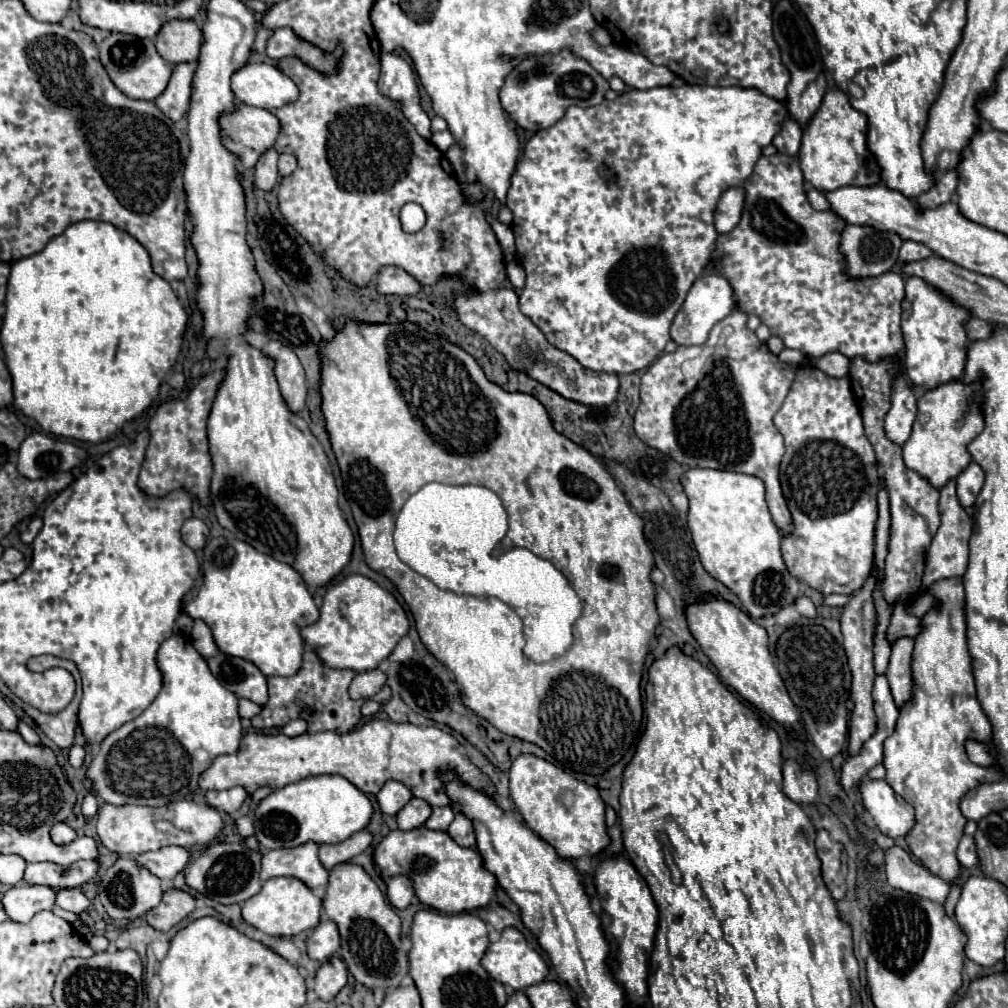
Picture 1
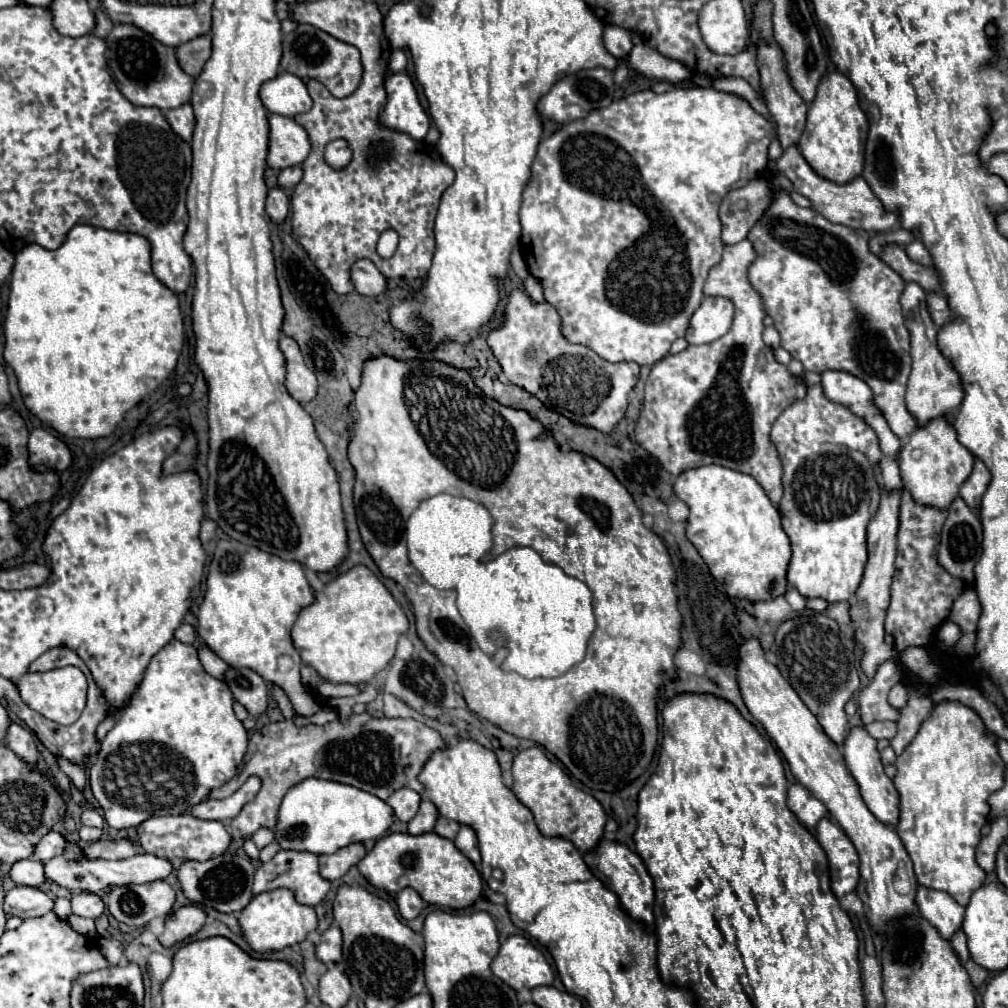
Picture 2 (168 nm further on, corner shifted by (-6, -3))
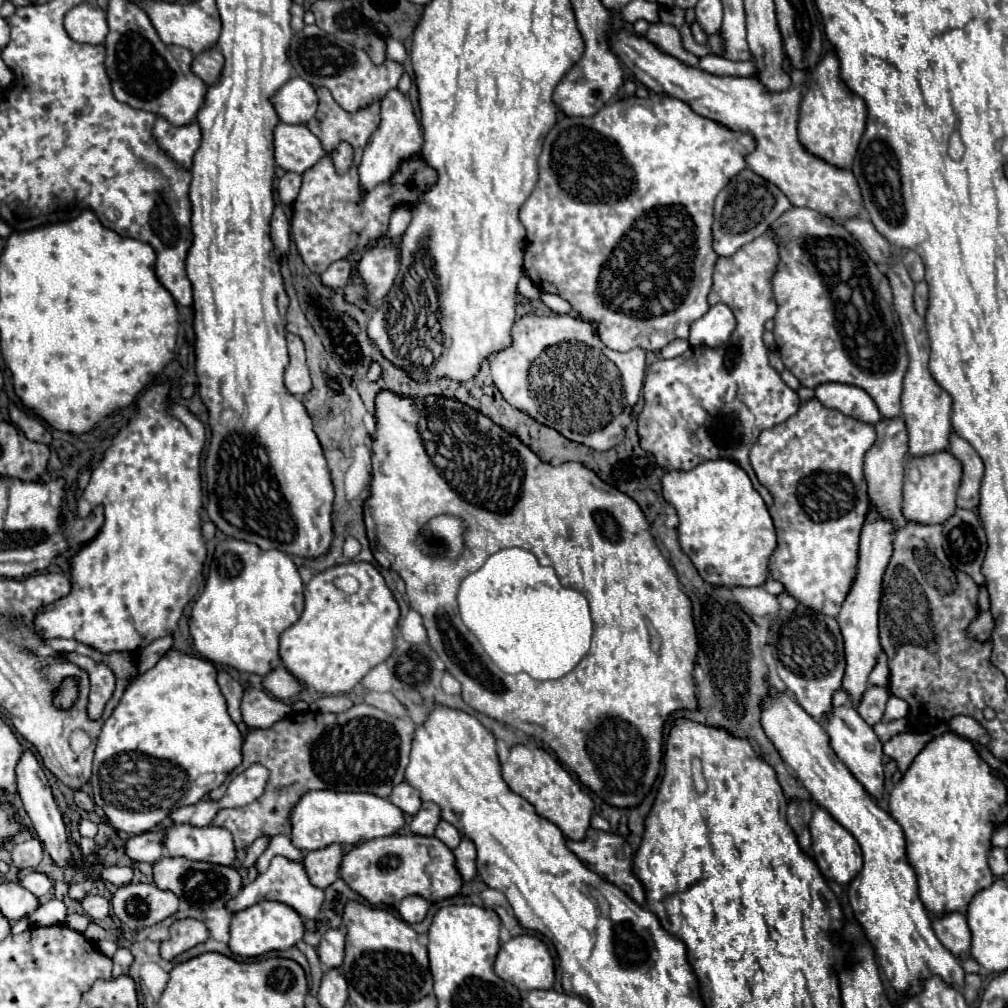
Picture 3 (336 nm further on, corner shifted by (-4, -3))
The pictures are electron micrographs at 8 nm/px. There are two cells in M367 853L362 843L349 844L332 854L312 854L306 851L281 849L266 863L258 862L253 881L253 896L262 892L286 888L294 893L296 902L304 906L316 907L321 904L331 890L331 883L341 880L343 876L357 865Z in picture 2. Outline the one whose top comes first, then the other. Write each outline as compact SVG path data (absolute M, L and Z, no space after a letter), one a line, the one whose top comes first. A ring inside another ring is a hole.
M354 843L344 846L332 854L322 854L318 856L320 876L331 883L341 880L366 853L367 850L362 843Z
M281 849L266 863L258 862L253 881L253 896L262 892L286 888L294 893L296 902L304 906L316 907L321 904L331 890L331 882L320 876L317 854L306 851Z

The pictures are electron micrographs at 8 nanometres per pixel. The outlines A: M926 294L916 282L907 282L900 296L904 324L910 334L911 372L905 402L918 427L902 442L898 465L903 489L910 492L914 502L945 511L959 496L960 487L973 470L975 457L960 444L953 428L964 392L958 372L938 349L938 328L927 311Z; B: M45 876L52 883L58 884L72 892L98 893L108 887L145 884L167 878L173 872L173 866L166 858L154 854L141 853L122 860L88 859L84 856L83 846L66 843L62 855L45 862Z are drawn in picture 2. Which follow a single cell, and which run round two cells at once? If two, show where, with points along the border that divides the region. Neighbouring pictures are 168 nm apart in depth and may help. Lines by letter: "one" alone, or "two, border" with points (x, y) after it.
A: two, border (952, 425), (943, 417), (936, 417), (924, 426), (918, 427)
B: one

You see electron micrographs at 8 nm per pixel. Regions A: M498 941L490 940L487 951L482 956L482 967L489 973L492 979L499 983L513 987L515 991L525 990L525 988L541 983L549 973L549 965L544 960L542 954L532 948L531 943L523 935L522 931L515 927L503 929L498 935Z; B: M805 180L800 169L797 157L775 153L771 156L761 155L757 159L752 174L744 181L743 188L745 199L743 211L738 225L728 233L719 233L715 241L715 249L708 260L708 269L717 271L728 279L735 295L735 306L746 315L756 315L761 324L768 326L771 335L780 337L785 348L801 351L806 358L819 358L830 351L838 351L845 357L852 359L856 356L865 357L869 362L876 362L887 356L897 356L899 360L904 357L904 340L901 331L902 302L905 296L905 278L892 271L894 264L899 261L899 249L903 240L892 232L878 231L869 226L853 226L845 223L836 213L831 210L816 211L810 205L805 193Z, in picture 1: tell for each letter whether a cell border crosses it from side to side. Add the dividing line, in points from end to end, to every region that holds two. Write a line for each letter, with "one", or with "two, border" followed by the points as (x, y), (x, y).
A: one
B: two, border (846, 223), (838, 242), (845, 272), (852, 279), (857, 279), (891, 270)

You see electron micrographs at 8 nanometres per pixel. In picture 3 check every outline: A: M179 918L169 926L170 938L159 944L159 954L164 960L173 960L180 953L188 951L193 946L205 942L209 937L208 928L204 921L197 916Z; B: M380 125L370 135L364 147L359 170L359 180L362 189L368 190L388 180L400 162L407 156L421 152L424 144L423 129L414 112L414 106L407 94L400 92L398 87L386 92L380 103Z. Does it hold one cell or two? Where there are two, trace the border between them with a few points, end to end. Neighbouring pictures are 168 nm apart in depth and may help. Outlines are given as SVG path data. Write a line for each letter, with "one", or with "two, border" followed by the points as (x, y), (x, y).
A: one
B: one

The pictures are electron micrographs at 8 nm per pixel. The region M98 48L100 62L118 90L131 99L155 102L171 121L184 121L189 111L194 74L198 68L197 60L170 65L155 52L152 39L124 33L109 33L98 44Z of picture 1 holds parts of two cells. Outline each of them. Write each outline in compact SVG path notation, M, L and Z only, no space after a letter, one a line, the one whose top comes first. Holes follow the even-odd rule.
M109 33L99 48L99 59L108 78L115 87L131 99L155 102L168 86L173 65L166 62L158 52L152 39L139 38L124 33Z
M197 60L173 65L168 86L155 99L156 106L171 121L182 123L189 111L196 68L198 68Z

